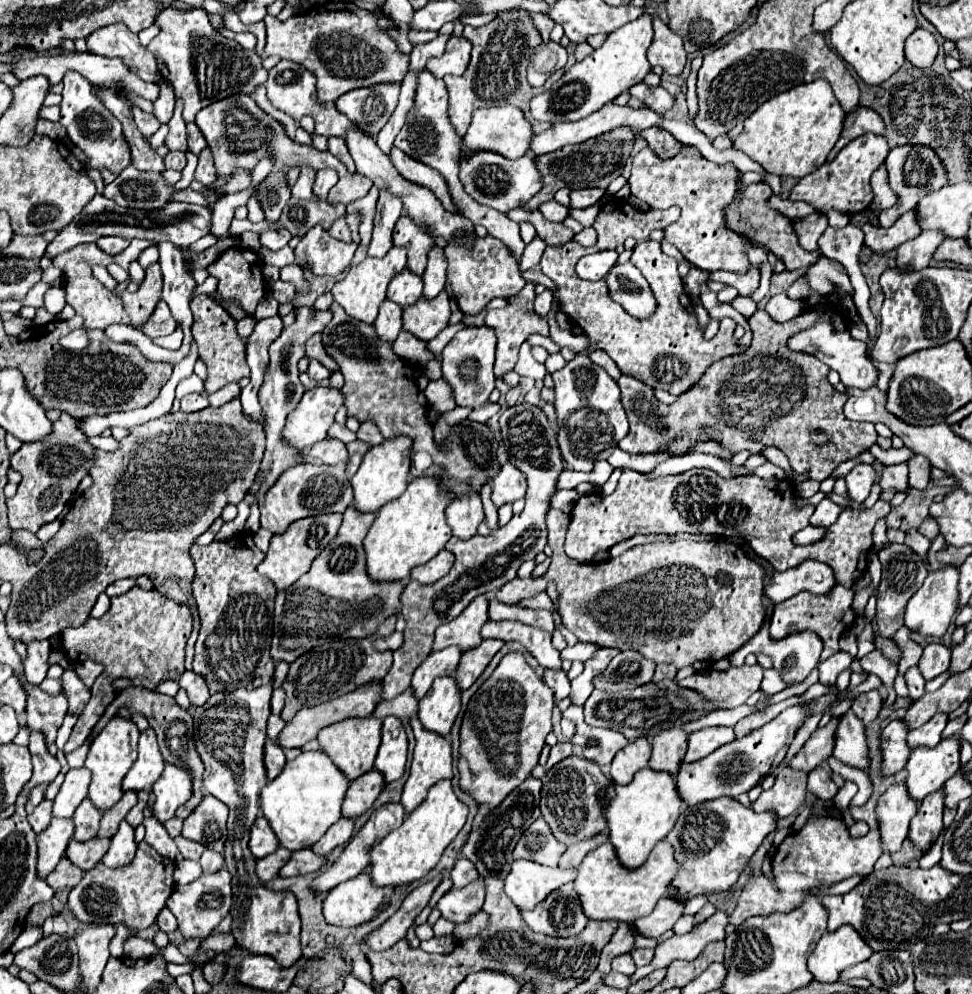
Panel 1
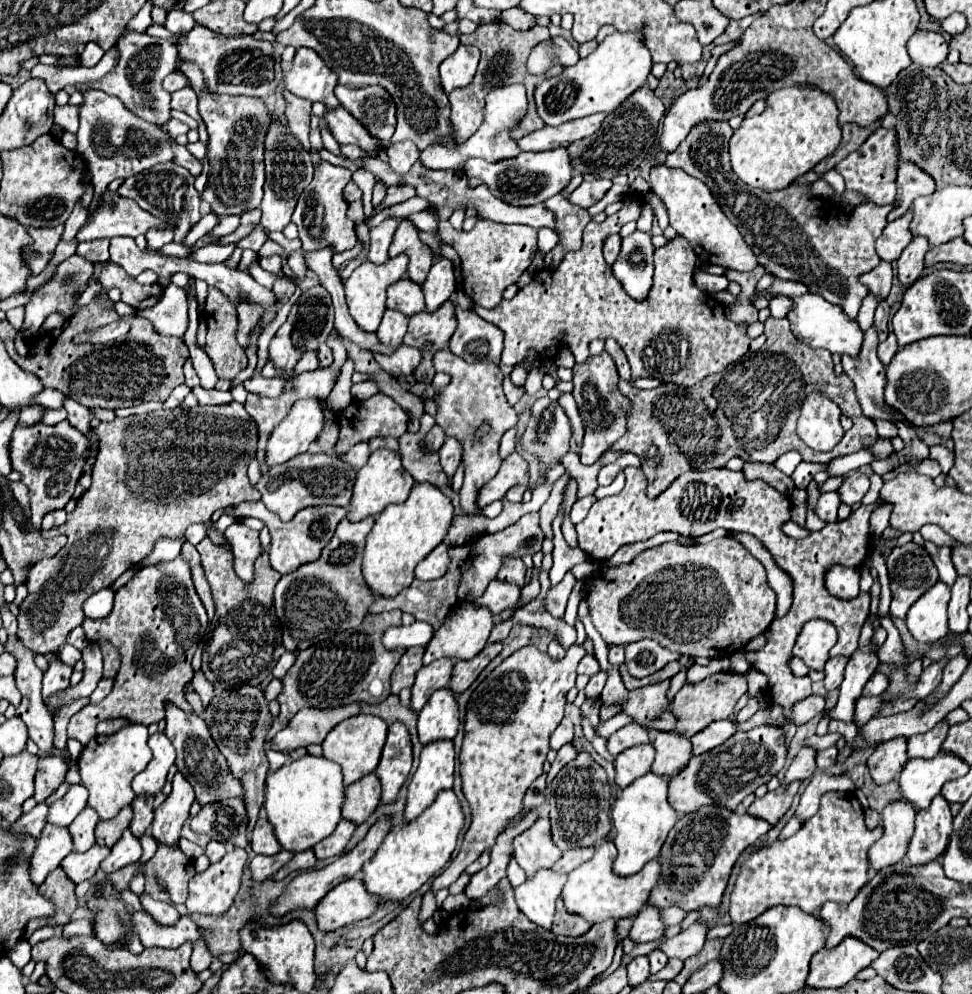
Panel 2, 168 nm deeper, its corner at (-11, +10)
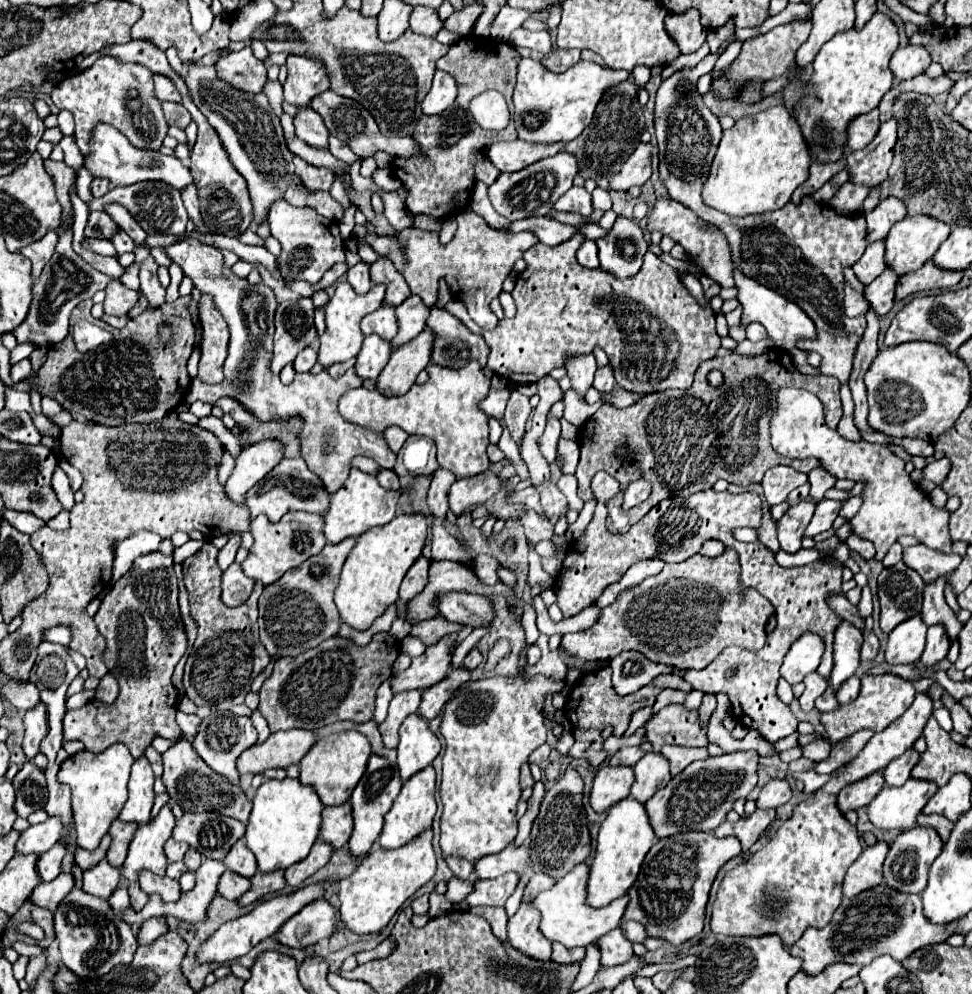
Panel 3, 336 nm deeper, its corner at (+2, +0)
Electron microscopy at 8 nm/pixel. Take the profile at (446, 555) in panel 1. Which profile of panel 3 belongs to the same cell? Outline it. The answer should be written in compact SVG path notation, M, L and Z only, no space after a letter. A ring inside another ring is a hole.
M419 556L419 560L415 562L415 566L411 566L411 572L407 572L407 576L403 578L401 590L399 590L399 598L403 602L411 600L413 596L417 596L429 582L429 560L425 556Z

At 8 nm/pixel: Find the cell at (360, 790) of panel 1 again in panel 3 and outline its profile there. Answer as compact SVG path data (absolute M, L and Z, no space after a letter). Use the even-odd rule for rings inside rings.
M347 802L337 806L325 806L319 836L333 848L341 848L347 844L351 836L351 806Z

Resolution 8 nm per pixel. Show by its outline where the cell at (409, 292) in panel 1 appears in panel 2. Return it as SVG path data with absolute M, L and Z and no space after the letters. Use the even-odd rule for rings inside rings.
M408 278L392 284L388 288L386 308L398 310L404 316L414 316L424 310L424 294L420 294L420 284L408 282Z

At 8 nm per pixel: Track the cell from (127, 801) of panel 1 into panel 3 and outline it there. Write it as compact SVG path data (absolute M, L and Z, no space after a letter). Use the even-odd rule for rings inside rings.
M105 834L103 840L101 840L101 844L99 844L93 852L87 852L87 850L83 850L83 848L77 848L77 850L75 850L75 862L77 862L83 870L93 868L95 864L99 864L99 862L105 858L109 844L111 844L111 836Z

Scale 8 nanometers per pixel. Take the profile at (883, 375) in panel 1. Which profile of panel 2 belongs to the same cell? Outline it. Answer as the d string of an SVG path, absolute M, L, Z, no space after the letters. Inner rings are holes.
M890 334L888 340L886 340L886 342L880 342L880 346L878 346L878 358L880 358L880 362L886 366L886 364L892 360L892 356L896 354L898 348L900 348L900 346L898 346L898 342L896 342L896 336Z

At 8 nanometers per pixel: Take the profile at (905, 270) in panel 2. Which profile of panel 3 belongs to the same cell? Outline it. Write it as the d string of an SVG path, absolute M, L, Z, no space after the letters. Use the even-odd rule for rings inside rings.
M885 268L879 278L875 278L869 286L865 286L865 300L871 304L871 308L877 310L879 316L885 316L893 308L897 280L899 276L895 276L891 268Z

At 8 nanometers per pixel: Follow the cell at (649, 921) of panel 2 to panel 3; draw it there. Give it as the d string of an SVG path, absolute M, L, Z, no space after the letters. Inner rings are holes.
M615 928L609 934L601 936L597 944L601 948L601 966L617 966L631 960L633 956L633 942L625 938L621 928Z

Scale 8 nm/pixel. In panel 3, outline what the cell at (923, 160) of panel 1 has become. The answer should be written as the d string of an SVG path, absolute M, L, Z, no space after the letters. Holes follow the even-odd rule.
M893 196L883 198L877 208L873 208L871 212L867 212L867 242L875 242L875 240L883 240L889 232L889 228L905 218L907 214L907 206L903 204L903 200L895 200Z

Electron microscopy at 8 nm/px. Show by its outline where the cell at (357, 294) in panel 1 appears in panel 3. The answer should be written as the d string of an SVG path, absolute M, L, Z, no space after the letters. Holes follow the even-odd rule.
M345 280L337 284L335 294L333 294L333 298L327 304L327 310L325 310L327 330L319 338L319 342L321 342L321 346L319 346L319 362L323 366L335 364L335 362L345 362L345 360L349 360L349 358L353 358L353 356L359 354L363 338L365 338L363 332L361 332L361 328L359 328L359 322L361 322L361 318L365 314L377 310L383 304L383 296L385 296L385 288L381 284L373 284L373 288L365 296L359 296Z

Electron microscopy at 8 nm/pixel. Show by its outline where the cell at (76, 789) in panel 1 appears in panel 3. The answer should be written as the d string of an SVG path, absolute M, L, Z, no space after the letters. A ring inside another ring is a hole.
M49 816L45 822L29 826L27 830L21 832L21 838L17 842L17 852L43 854L59 840L59 832L63 832L63 822L57 816Z

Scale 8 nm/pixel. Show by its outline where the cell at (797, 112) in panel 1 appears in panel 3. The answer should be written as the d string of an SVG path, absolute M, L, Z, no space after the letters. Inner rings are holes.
M777 104L763 112L743 116L733 128L723 130L703 188L703 200L707 206L719 208L729 216L761 214L783 208L791 200L795 188L807 180L809 164L811 154L807 152L799 122L785 106Z

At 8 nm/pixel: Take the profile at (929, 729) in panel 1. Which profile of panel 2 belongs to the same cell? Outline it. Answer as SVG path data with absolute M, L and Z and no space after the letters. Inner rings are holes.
M942 720L942 724L934 726L932 732L912 736L908 740L908 758L934 758L940 752L946 732L948 732L948 724Z

